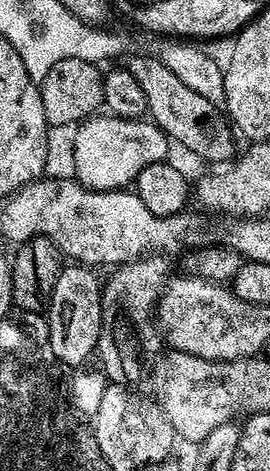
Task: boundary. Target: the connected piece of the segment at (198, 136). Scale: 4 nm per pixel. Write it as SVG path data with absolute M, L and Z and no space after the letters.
M145 54L133 56L127 61L127 67L133 78L141 83L141 90L146 94L147 111L152 123L158 125L168 139L199 154L207 164L227 159L230 161L234 157L233 130L218 105L206 101L201 94L190 89L173 70L169 70L155 57Z

